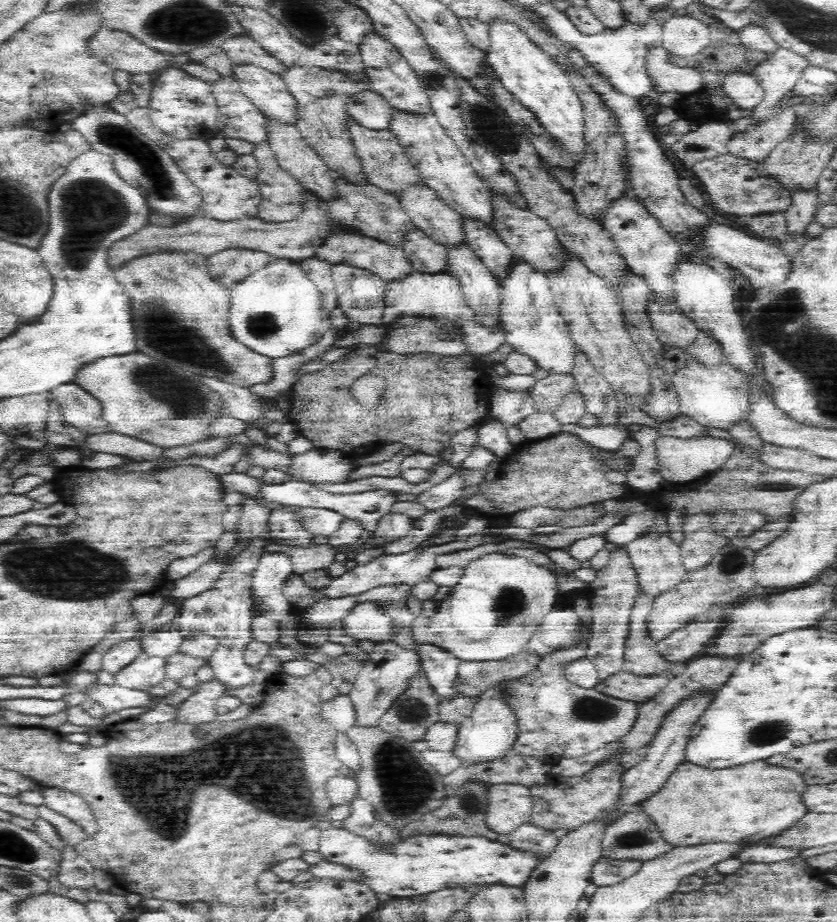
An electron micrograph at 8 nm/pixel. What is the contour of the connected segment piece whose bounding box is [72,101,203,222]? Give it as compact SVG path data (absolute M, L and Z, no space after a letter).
M110 101L101 104L88 102L83 110L84 114L74 120L72 128L80 132L94 150L112 157L120 176L146 196L152 216L166 217L176 222L201 215L202 191L192 184L192 179L174 158L164 152L162 145L138 130L126 114L114 111Z

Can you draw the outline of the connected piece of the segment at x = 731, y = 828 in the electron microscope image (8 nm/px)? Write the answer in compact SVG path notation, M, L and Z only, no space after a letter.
M766 760L748 762L744 766L732 766L732 768L708 768L698 764L680 764L676 772L666 782L664 790L652 798L652 802L644 802L644 806L637 805L636 810L648 810L652 818L656 818L656 824L660 830L664 830L664 838L668 842L676 842L676 846L690 846L690 844L702 844L702 842L736 842L736 840L760 840L764 836L770 836L778 830L790 828L796 822L800 822L808 815L810 808L807 805L807 794L804 794L812 784L808 786L804 776L792 768L768 764Z

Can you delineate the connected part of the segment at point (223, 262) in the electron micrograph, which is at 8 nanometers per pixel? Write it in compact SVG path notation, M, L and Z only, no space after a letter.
M230 249L209 256L204 268L210 278L231 290L275 259L272 255L256 250Z

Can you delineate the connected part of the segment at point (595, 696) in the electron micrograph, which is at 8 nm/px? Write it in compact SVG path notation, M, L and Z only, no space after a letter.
M586 646L560 649L541 656L532 672L516 680L499 682L494 686L493 696L514 710L518 718L518 740L513 751L534 756L542 763L554 766L562 758L582 756L586 752L596 752L606 745L616 743L636 720L637 703L621 701L590 688L577 687L563 673L563 667L585 656Z

